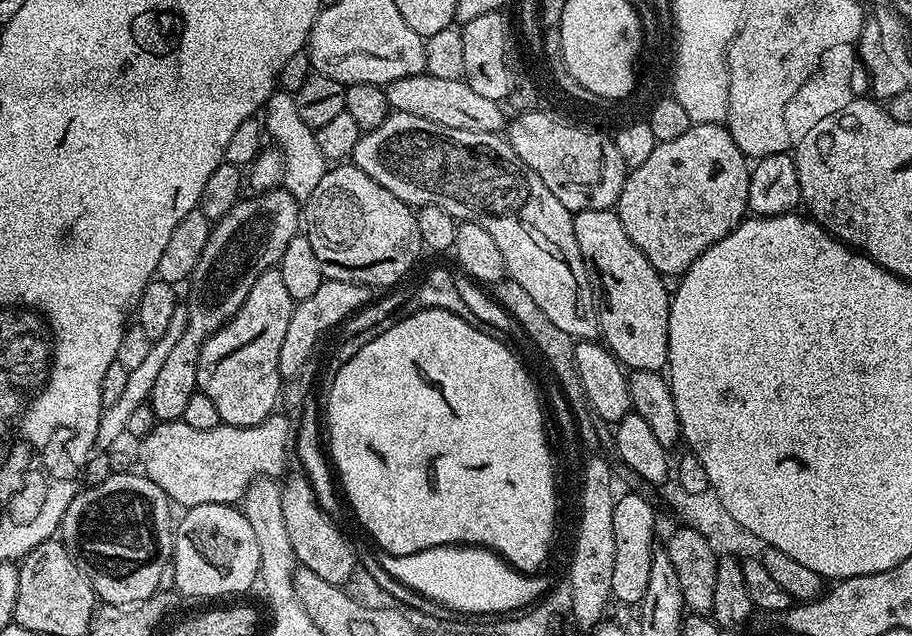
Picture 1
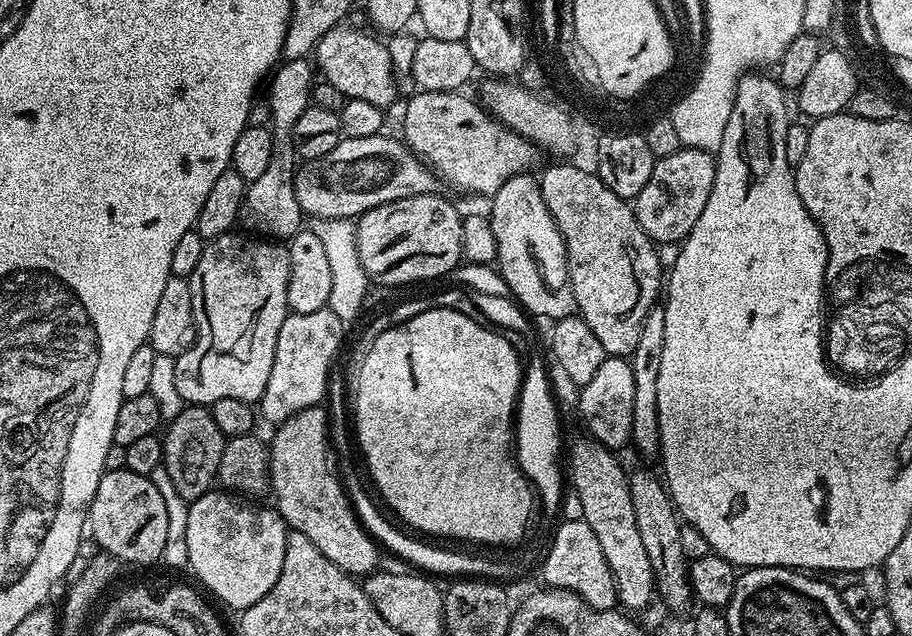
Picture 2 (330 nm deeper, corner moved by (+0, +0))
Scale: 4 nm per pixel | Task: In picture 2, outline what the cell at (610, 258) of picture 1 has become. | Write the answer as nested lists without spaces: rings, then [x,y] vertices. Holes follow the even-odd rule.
[[[552,162],[552,165],[544,173],[539,173],[538,183],[542,198],[546,202],[546,206],[550,210],[550,214],[564,239],[566,254],[568,255],[570,286],[576,299],[576,312],[584,319],[586,326],[590,326],[590,330],[594,330],[594,338],[598,338],[598,342],[602,342],[602,350],[605,354],[609,356],[623,356],[625,358],[631,357],[634,346],[638,346],[638,337],[642,335],[642,322],[649,310],[657,307],[658,300],[656,300],[656,295],[659,292],[661,295],[662,292],[662,272],[660,276],[660,256],[656,253],[658,251],[657,245],[640,229],[640,223],[636,217],[633,205],[629,201],[623,200],[618,194],[614,194],[614,190],[610,190],[610,186],[606,186],[601,182],[595,171],[573,162]]]

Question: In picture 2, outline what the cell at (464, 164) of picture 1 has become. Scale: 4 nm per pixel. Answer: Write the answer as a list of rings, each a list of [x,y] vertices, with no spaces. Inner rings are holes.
[[[389,134],[370,138],[344,136],[324,157],[301,163],[296,169],[294,194],[305,217],[358,218],[362,213],[411,196],[427,196],[433,191],[434,173],[412,153],[403,139]]]

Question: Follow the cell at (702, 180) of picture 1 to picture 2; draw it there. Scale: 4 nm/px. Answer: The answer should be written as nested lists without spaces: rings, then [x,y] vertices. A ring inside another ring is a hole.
[[[681,147],[674,154],[659,157],[652,165],[652,173],[634,198],[634,211],[640,229],[657,245],[679,245],[694,230],[694,222],[706,210],[706,198],[716,177],[716,156],[697,148]]]

